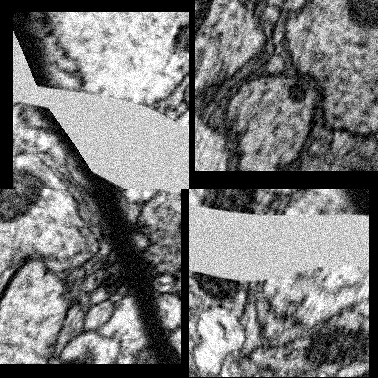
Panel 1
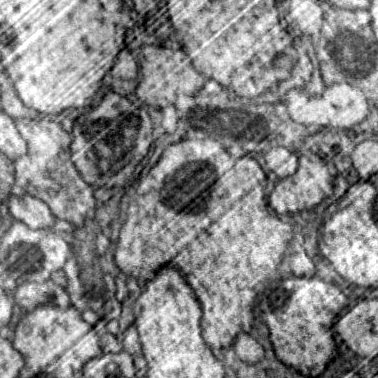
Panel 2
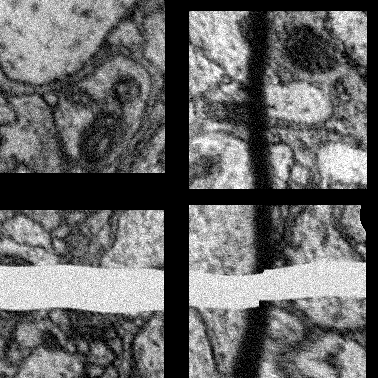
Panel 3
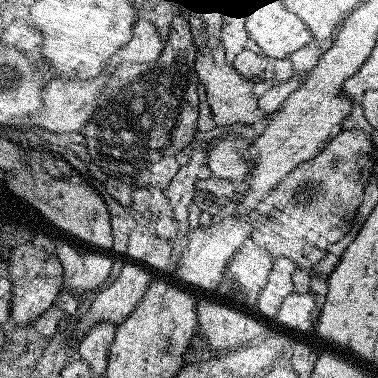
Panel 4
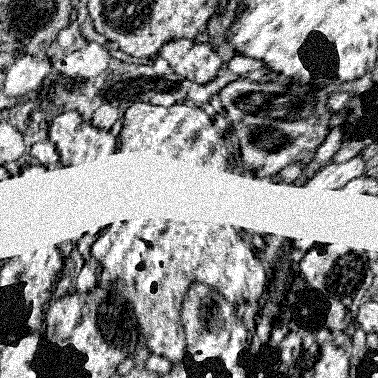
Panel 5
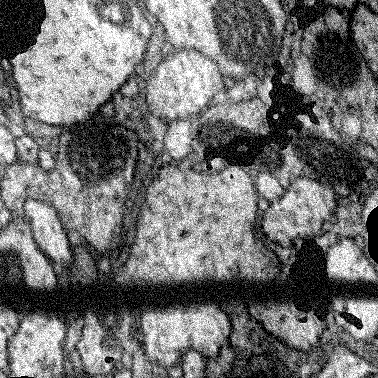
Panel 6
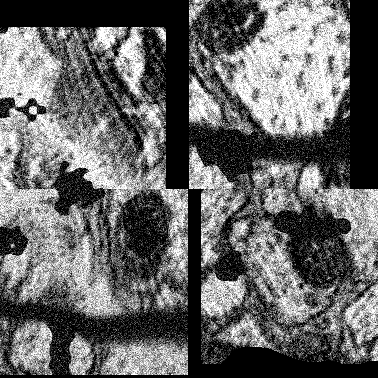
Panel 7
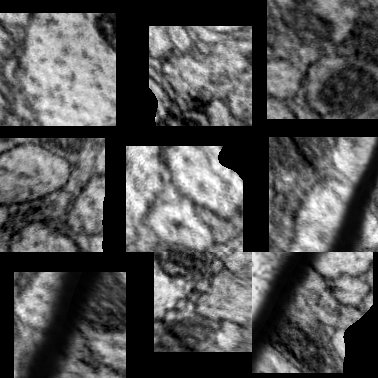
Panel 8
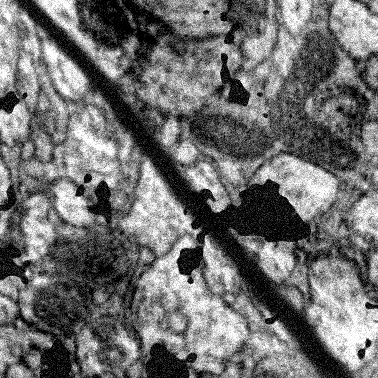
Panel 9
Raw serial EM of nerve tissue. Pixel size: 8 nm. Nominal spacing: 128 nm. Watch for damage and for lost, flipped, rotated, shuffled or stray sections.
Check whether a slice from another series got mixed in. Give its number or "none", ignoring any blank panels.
4

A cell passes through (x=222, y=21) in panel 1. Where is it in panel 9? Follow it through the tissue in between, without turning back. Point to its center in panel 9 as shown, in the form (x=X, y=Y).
(x=347, y=325)

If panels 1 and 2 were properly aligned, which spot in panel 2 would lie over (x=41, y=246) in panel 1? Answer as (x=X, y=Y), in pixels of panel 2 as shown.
(x=164, y=255)

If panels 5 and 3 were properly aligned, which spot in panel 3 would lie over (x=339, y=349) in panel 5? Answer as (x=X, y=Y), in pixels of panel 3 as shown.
(x=27, y=377)

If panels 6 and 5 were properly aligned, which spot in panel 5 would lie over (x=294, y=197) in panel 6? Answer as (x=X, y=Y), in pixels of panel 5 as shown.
(x=85, y=129)

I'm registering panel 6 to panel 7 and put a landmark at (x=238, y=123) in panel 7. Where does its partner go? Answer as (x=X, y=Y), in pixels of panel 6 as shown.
(x=135, y=98)

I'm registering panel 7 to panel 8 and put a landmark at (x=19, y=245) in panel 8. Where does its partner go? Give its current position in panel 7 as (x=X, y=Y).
(x=231, y=204)

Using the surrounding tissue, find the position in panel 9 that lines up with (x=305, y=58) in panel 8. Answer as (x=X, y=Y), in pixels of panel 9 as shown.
(x=14, y=282)

